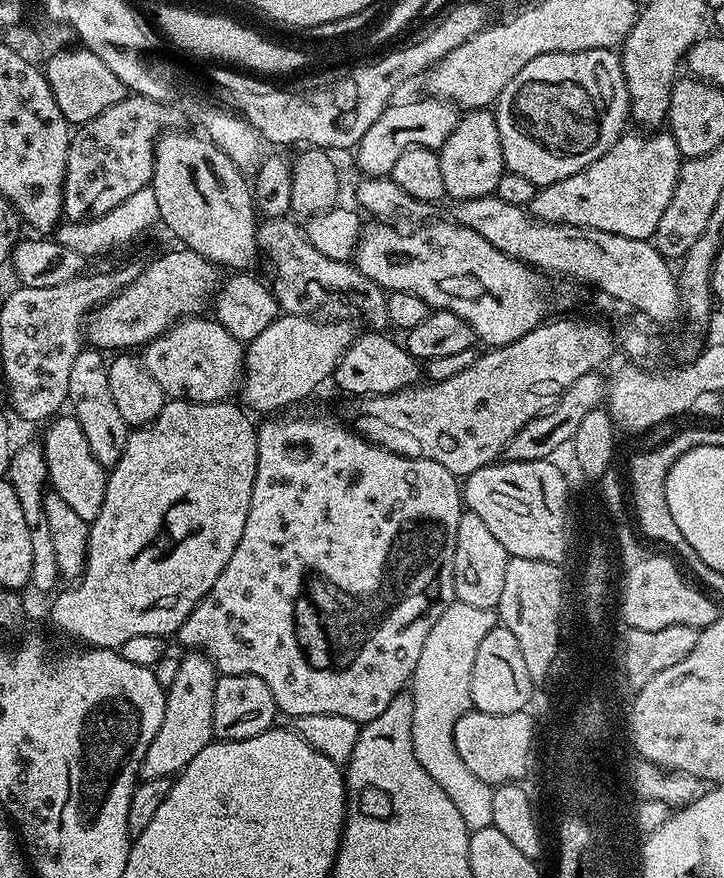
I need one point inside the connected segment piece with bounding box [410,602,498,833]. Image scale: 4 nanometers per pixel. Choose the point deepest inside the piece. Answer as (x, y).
(440, 685)

